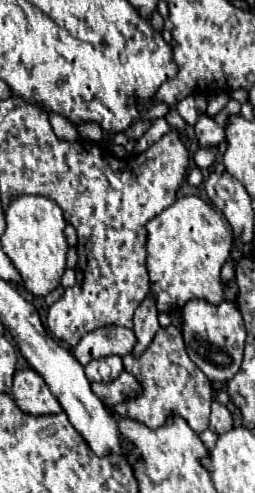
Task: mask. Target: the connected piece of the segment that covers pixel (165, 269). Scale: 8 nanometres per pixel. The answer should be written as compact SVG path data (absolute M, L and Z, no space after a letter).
M196 195L180 197L174 205L156 215L148 223L148 273L152 281L152 291L156 293L158 311L176 313L184 305L184 301L190 299L206 299L212 303L220 303L224 297L220 269L228 259L230 249L232 249L232 231L226 227L226 221L222 219L222 215L216 213L214 207L204 203Z

